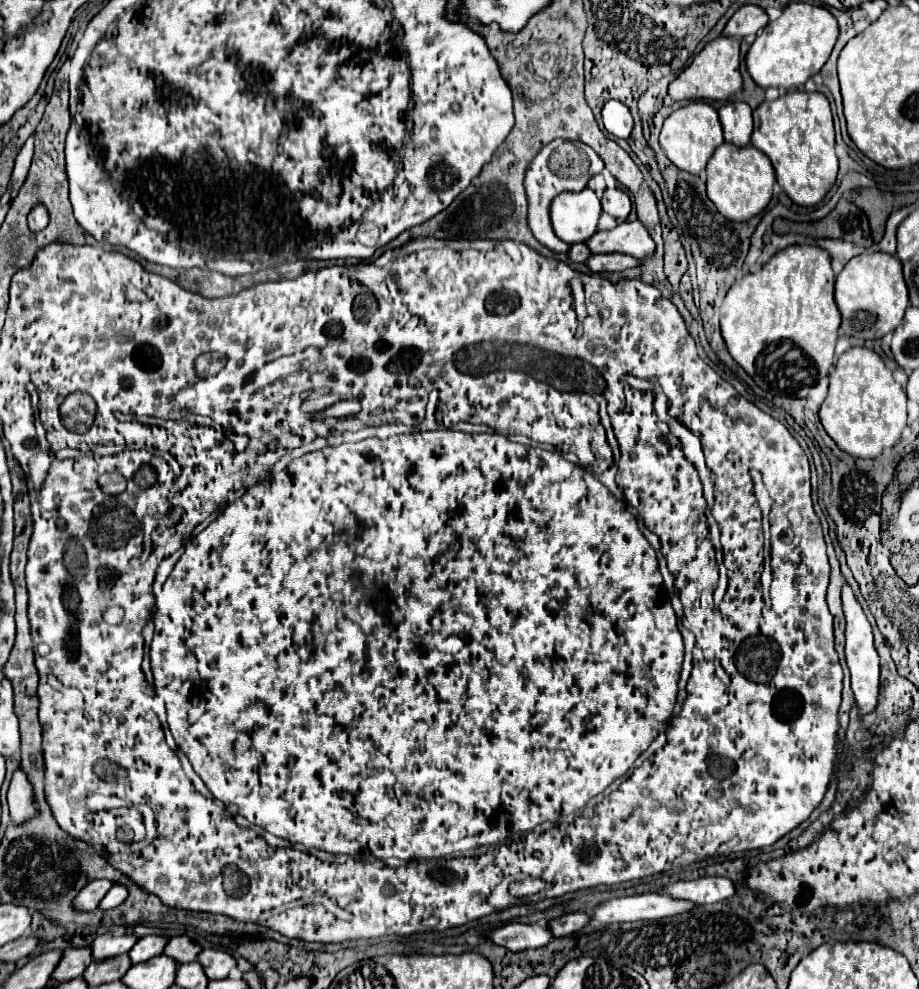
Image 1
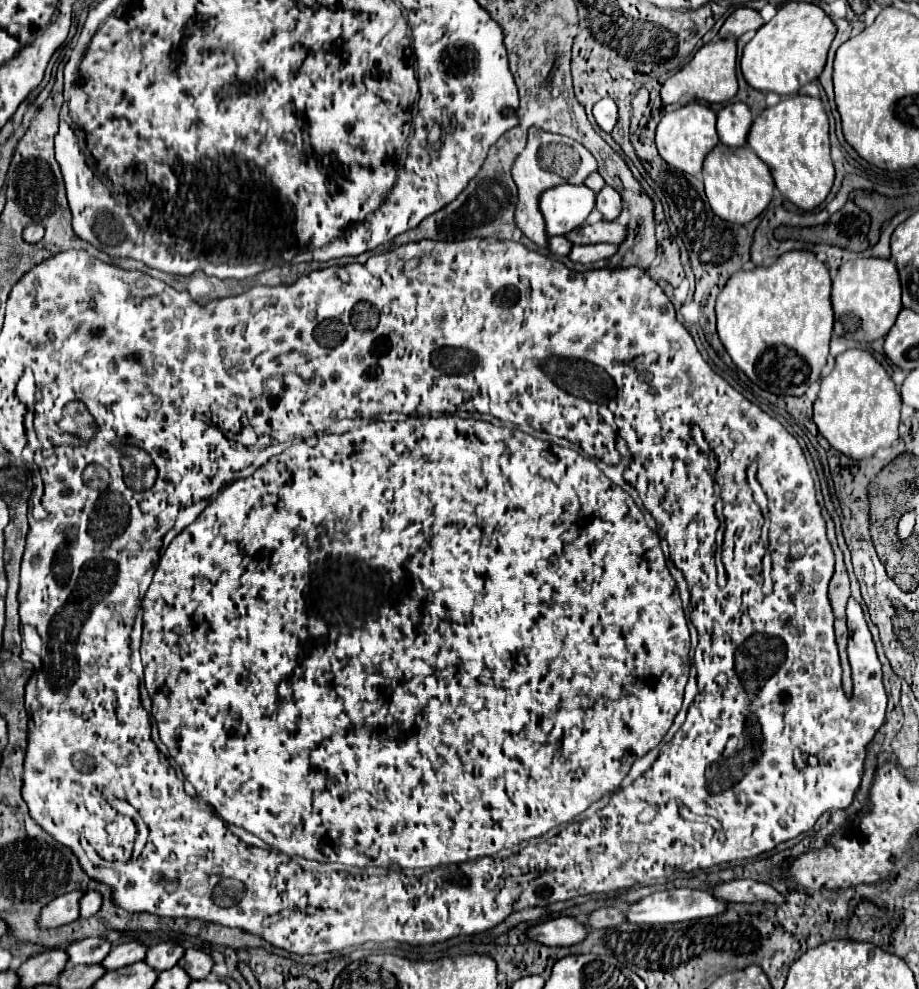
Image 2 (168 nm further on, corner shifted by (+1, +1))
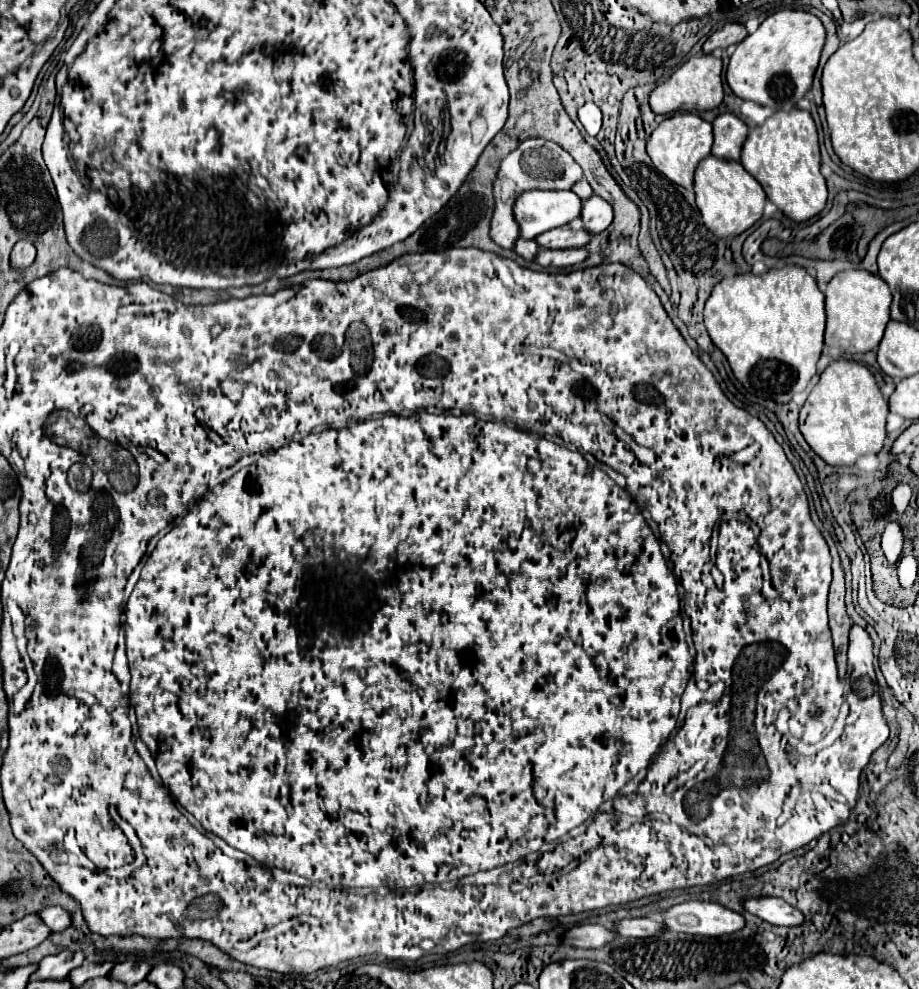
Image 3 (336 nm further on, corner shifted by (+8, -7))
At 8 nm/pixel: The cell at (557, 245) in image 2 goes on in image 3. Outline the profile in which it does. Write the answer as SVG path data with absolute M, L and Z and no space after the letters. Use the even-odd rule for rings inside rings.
M518 239L514 243L514 251L524 257L524 259L534 259L534 255L538 253L538 247L536 247L536 241L528 241L528 239Z

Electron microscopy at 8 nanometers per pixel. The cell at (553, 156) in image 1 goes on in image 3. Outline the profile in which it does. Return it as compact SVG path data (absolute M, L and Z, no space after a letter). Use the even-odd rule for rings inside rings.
M526 139L512 153L508 153L498 169L494 181L494 215L490 219L490 239L504 247L512 249L512 243L520 237L518 223L512 215L512 203L516 197L530 189L570 189L576 181L582 179L580 165L564 151L560 145L548 139Z

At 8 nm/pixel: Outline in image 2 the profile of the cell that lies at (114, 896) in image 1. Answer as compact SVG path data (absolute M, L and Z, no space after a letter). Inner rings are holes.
M87 891L85 897L83 897L83 903L81 903L81 917L91 917L91 915L95 915L95 913L101 909L101 903L103 903L101 893L97 893L97 891Z

